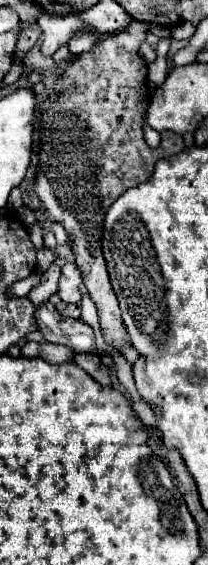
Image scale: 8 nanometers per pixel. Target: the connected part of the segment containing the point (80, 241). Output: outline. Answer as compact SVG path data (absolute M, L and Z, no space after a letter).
M131 21L127 31L103 37L93 49L73 57L57 79L59 91L55 99L39 101L37 117L41 123L39 163L35 175L35 193L43 209L53 221L61 223L69 233L75 263L83 275L89 297L97 305L99 325L105 343L113 349L129 347L119 301L113 293L105 257L101 251L101 233L107 209L131 187L145 183L155 169L157 159L177 155L183 149L183 137L167 133L161 145L151 149L143 137L133 137L133 95L149 95L147 63L141 59L139 45L143 43L147 25Z

